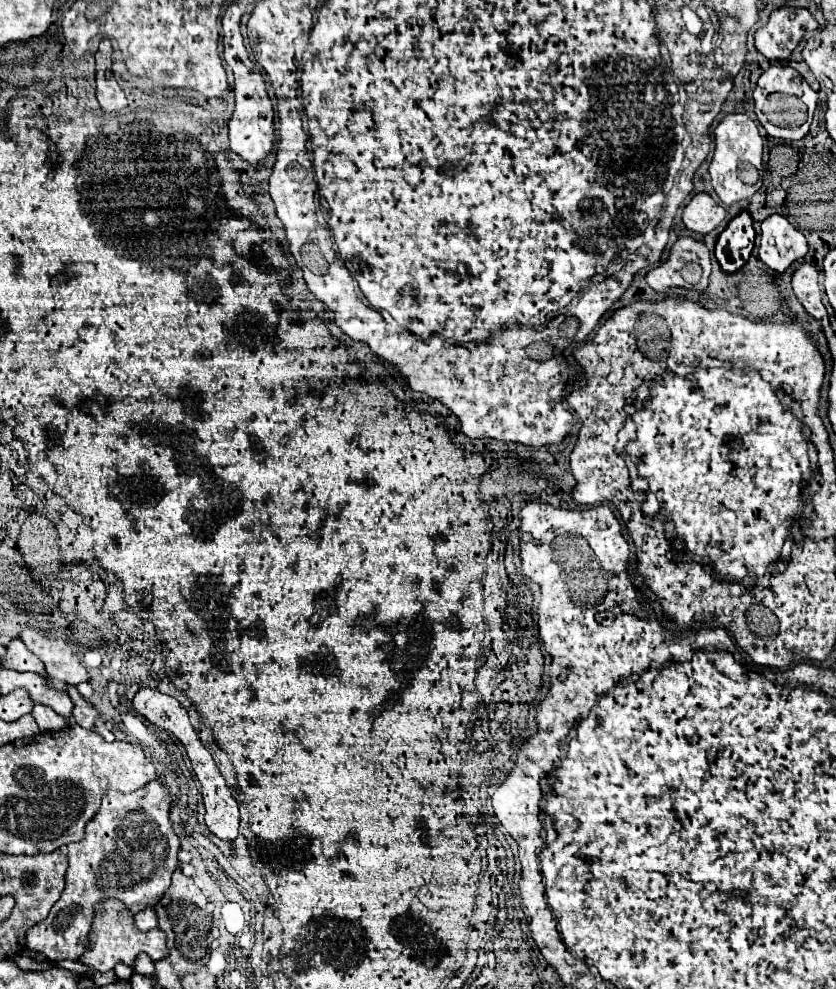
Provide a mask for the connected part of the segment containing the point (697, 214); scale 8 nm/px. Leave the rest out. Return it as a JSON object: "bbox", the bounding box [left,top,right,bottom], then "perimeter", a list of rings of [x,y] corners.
{"bbox":[683,193,725,235],"perimeter":[[[695,193],[683,209],[683,223],[699,235],[707,235],[725,219],[725,209],[709,193]]]}

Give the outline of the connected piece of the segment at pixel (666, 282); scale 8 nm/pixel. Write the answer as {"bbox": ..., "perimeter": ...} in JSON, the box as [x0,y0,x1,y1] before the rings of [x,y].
{"bbox":[647,237,711,291],"perimeter":[[[679,237],[671,249],[669,257],[661,267],[653,267],[647,273],[647,283],[655,291],[667,291],[669,287],[685,289],[707,289],[711,273],[711,251],[701,239]]]}

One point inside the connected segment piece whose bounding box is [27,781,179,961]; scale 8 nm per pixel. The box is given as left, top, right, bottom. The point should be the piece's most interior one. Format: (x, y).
(129, 851)

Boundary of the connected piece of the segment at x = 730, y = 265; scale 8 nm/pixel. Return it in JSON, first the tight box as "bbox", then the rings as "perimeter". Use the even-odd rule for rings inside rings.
{"bbox":[715,211,753,273],"perimeter":[[[741,211],[727,223],[723,233],[717,237],[715,257],[725,273],[735,273],[745,265],[753,249],[753,239],[753,219],[747,211]]]}

